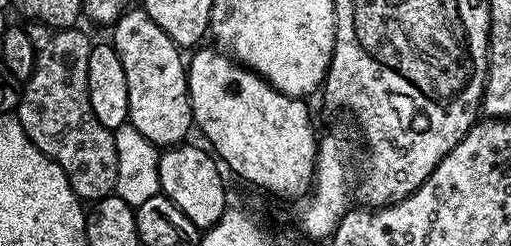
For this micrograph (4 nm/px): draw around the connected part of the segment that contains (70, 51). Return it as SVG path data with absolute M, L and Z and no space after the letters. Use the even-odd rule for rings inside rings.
M41 24L29 27L32 44L36 48L36 68L22 86L22 99L16 111L18 123L24 128L28 140L51 158L70 178L70 187L77 198L93 204L114 194L116 184L116 144L114 131L104 128L88 104L88 56L92 39L82 28L55 30Z

